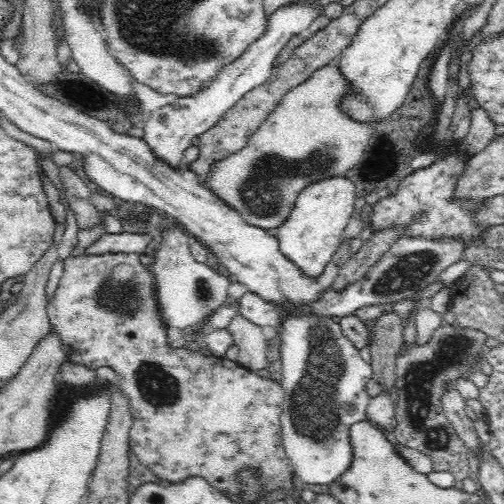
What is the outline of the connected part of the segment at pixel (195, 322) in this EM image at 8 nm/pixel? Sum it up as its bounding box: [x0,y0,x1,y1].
[149,223,230,332]

